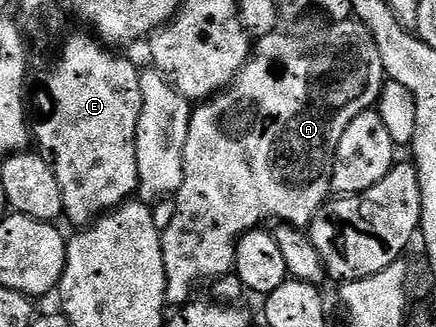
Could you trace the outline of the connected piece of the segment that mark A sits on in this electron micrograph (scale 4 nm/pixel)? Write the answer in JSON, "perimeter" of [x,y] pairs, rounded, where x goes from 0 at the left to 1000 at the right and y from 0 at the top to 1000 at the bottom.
{"perimeter":[[[805,58],[778,64],[741,89],[748,89],[741,101],[720,101],[713,113],[693,113],[702,107],[654,113],[647,95],[631,95],[617,101],[612,113],[589,116],[578,150],[580,171],[567,187],[562,208],[546,223],[528,269],[461,312],[438,343],[431,437],[422,450],[422,547],[413,575],[408,575],[399,615],[394,682],[385,682],[385,694],[369,703],[376,829],[381,832],[381,917],[392,936],[415,939],[429,930],[447,905],[445,881],[461,859],[491,865],[502,850],[534,838],[539,832],[537,795],[544,786],[546,734],[562,713],[571,713],[576,700],[608,691],[612,685],[608,676],[654,682],[677,694],[709,691],[711,676],[739,642],[739,630],[759,599],[761,523],[766,520],[766,489],[780,425],[789,413],[789,401],[798,401],[807,364],[817,364],[839,333],[856,333],[865,324],[867,297],[874,291],[890,239],[862,119],[839,76],[819,58]]]}

